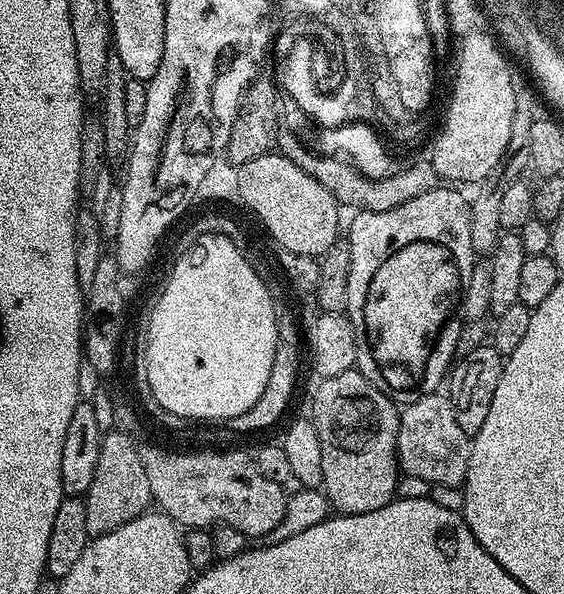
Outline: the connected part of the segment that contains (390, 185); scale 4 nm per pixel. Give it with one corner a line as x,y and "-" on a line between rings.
300,135
295,138
295,146
311,156
309,166
299,165
299,170
307,170
319,182
319,186
325,186
329,193
337,199
338,205
345,204
357,212
382,212
391,210
395,206
403,206
403,202
411,202
411,198
419,198
419,194
427,194
433,188
438,187
439,177
433,169
432,159
428,164
417,164
417,168
409,168
409,172
401,172
401,176
393,176
393,180
381,180
381,184
369,184
369,180
361,180
353,168
345,168
340,164
337,154
322,156
316,147
310,146

